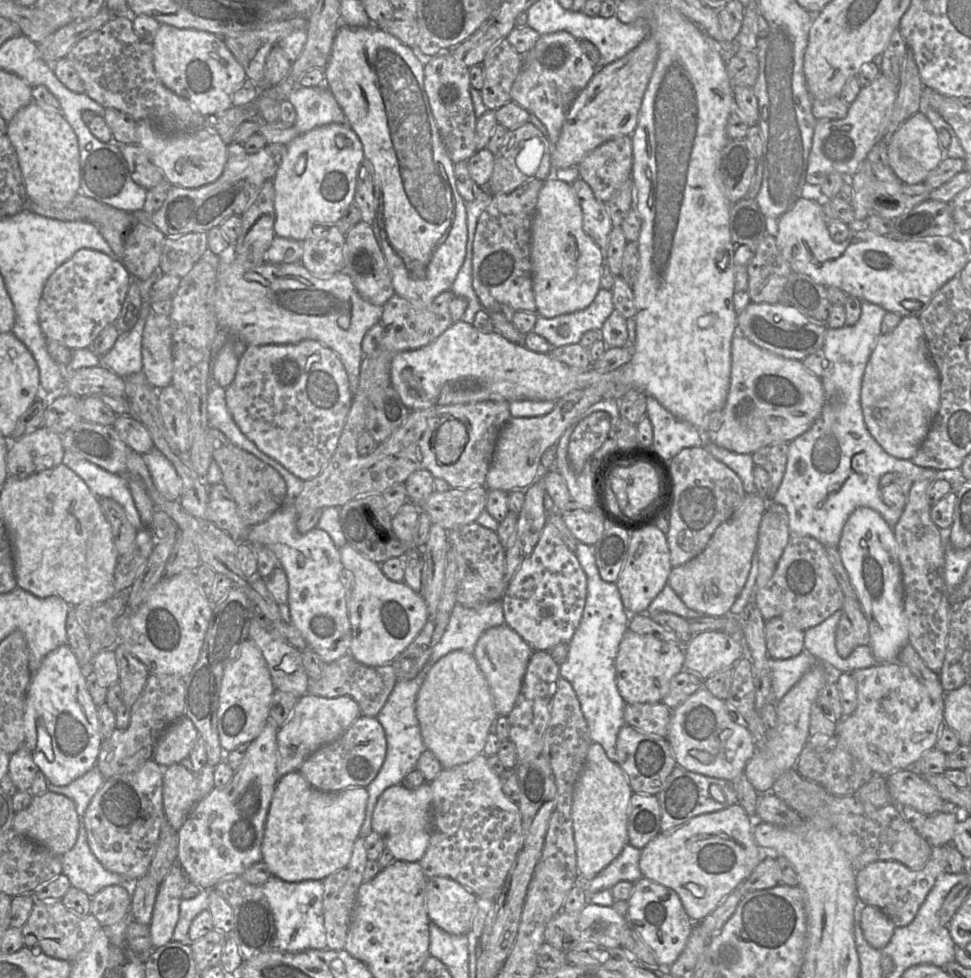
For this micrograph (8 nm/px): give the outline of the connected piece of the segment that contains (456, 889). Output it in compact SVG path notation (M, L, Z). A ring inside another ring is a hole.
M448 877L427 879L425 904L435 925L452 935L466 935L476 909L477 896Z

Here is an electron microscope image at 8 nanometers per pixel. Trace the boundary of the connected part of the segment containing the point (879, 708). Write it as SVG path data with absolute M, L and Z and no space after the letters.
M900 662L884 663L869 668L858 669L850 672L850 674L856 682L858 705L853 714L844 717L838 722L838 738L840 743L852 756L870 768L874 774L887 776L896 770L906 769L910 764L916 762L926 751L935 748L939 731L941 727L945 726L943 713L944 696L946 692L943 690L941 683L931 683L930 685L922 684L911 673L910 669Z

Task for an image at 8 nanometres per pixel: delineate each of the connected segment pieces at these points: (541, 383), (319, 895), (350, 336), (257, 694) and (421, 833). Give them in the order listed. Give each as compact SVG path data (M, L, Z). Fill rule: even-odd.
M463 320L452 323L432 343L396 354L390 364L391 386L410 410L424 410L436 406L470 404L483 401L556 401L566 394L598 383L601 373L594 368L578 369L559 361L549 353L536 353L526 346L514 344L497 332L484 333Z
M271 877L261 889L267 898L276 927L276 948L289 953L327 948L323 915L323 881L286 882Z
M220 258L214 305L220 327L232 335L232 338L239 338L248 346L288 345L303 340L316 340L327 346L340 358L353 396L360 382L360 369L364 356L362 340L372 326L380 323L383 313L383 306L371 304L364 299L345 273L340 272L329 278L320 278L310 273L302 263L264 262L252 265L237 258L233 261Z
M251 639L245 640L241 645L238 657L225 667L221 681L217 722L220 744L223 749L232 751L243 743L251 743L260 735L270 720L270 709L275 690L267 661L261 650Z
M424 782L415 790L406 789L400 784L386 788L376 802L371 824L396 860L419 862L426 852L433 830L430 783Z

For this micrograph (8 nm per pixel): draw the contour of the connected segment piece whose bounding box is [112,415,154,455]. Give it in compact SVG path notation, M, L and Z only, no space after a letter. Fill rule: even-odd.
M117 415L112 427L129 449L136 453L143 455L154 448L147 429L132 416Z

